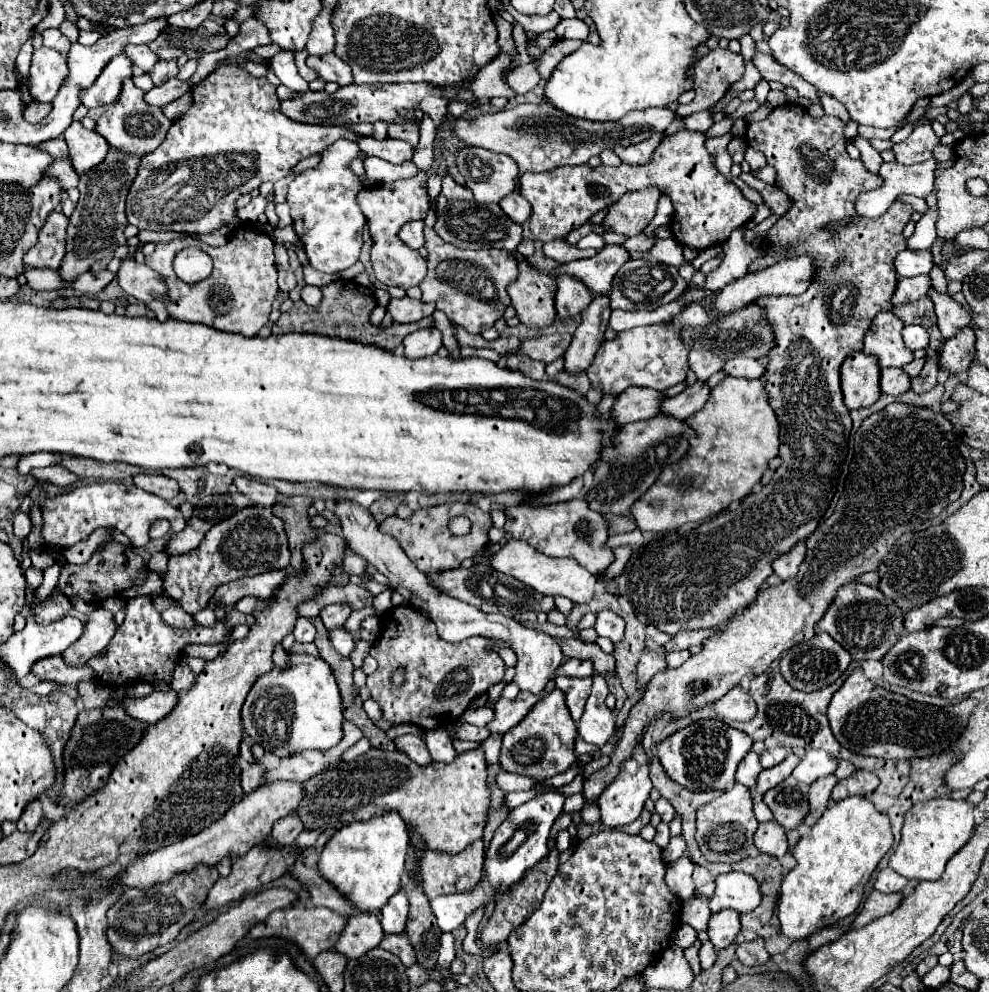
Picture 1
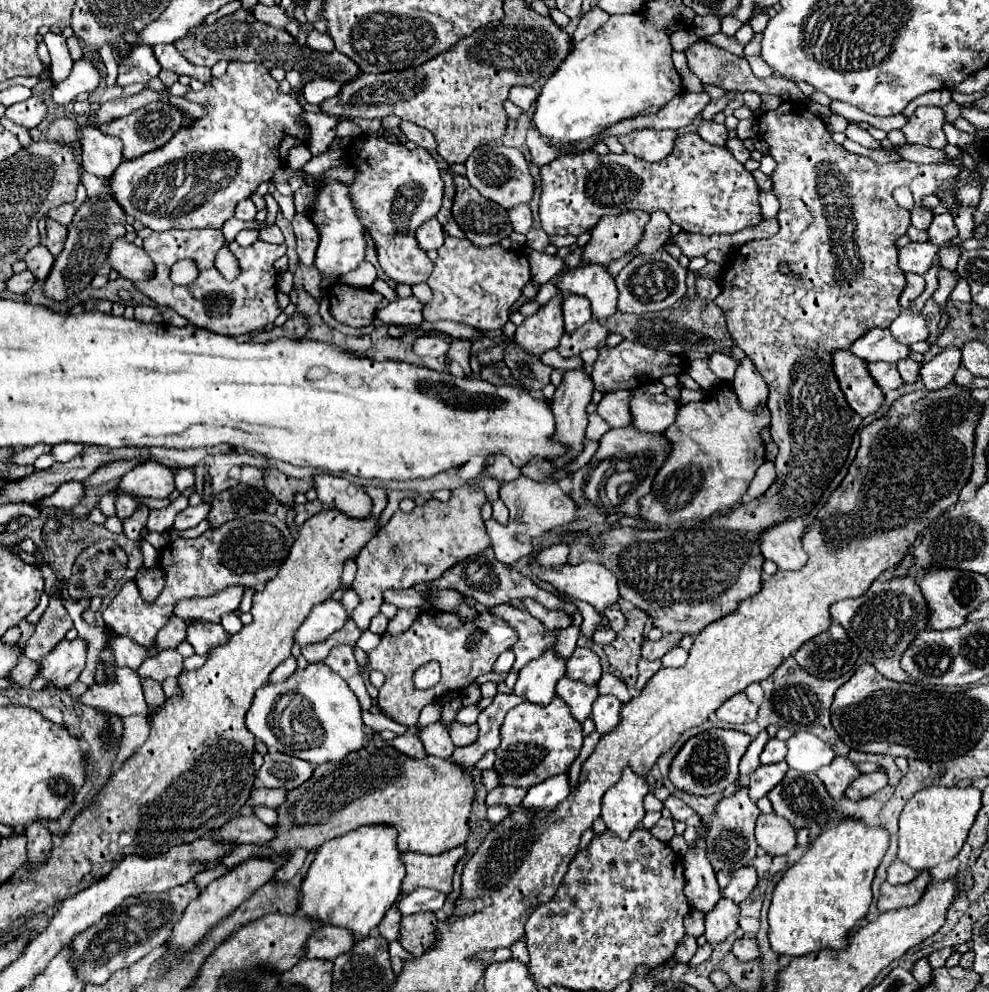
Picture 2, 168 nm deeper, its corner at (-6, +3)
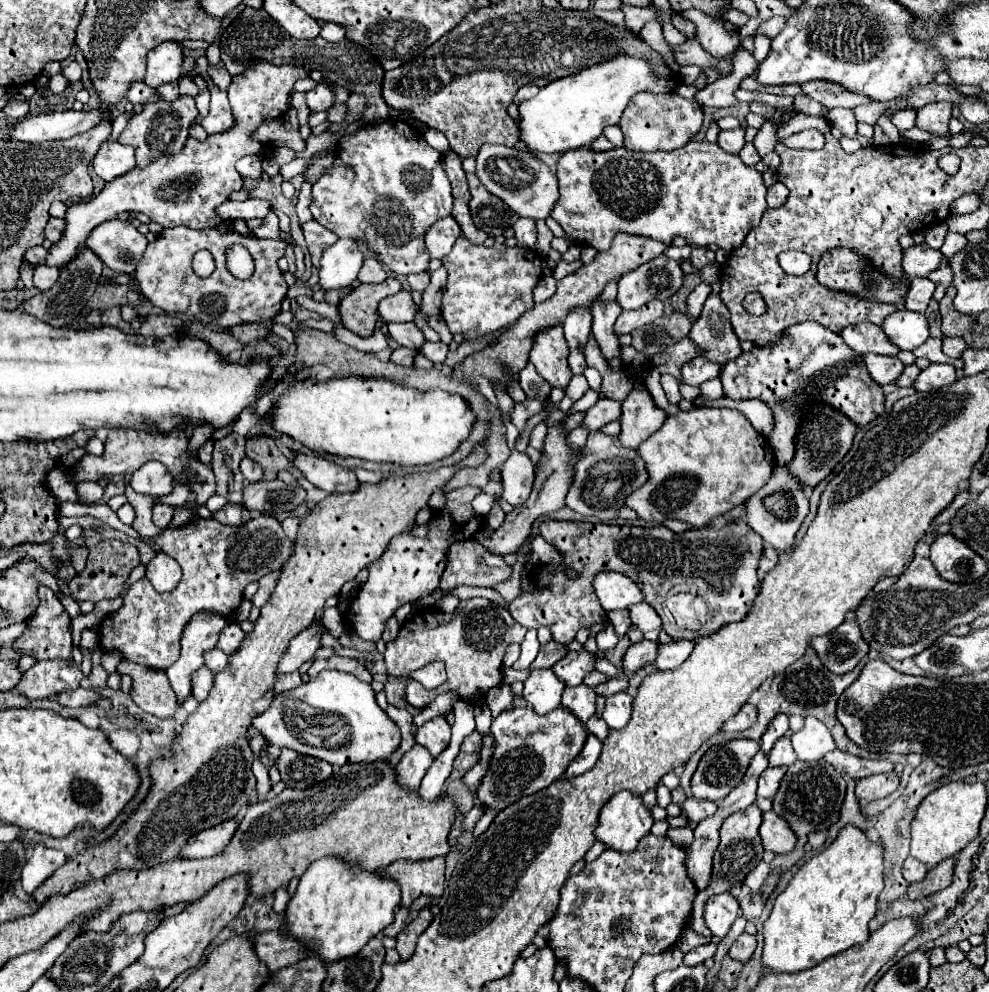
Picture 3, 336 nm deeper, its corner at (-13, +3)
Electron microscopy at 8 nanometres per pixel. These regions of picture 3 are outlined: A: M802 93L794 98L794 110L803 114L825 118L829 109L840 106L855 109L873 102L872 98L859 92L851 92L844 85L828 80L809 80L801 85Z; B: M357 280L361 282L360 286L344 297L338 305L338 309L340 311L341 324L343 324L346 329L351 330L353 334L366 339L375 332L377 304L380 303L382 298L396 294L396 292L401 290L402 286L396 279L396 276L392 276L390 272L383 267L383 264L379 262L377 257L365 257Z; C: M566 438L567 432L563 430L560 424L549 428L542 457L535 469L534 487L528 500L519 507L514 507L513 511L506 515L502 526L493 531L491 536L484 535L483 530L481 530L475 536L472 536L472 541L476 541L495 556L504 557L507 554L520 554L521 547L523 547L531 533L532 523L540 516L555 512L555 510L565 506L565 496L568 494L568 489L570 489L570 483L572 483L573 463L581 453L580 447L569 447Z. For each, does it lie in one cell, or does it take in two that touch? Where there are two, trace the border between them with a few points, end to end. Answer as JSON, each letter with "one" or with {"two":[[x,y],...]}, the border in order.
{"A":{"two":[[802,94],[808,95],[828,109]]},"B":{"two":[[391,275],[379,282],[361,283]]},"C":"one"}

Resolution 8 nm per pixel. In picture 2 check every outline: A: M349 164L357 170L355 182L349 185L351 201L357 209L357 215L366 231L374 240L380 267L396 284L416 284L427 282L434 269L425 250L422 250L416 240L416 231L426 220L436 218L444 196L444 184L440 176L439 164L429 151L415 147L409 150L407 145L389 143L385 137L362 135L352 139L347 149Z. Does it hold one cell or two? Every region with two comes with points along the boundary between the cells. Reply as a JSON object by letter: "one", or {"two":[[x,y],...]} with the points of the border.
{"A":"one"}

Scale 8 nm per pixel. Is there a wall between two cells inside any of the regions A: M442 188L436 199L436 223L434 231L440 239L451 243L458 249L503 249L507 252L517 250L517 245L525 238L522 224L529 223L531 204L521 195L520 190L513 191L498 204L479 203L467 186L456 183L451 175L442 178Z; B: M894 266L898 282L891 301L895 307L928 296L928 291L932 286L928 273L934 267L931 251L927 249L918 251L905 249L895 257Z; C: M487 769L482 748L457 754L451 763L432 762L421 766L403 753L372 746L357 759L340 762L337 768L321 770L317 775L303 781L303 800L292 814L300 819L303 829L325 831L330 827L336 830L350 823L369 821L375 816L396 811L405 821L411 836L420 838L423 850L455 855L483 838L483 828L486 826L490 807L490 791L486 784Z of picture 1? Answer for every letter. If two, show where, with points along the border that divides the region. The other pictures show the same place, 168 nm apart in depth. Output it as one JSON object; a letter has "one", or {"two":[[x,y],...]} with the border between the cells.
{"A":{"two":[[498,203],[498,206],[505,214],[521,225]]},"B":{"two":[[927,275],[916,274],[898,280]]},"C":"one"}

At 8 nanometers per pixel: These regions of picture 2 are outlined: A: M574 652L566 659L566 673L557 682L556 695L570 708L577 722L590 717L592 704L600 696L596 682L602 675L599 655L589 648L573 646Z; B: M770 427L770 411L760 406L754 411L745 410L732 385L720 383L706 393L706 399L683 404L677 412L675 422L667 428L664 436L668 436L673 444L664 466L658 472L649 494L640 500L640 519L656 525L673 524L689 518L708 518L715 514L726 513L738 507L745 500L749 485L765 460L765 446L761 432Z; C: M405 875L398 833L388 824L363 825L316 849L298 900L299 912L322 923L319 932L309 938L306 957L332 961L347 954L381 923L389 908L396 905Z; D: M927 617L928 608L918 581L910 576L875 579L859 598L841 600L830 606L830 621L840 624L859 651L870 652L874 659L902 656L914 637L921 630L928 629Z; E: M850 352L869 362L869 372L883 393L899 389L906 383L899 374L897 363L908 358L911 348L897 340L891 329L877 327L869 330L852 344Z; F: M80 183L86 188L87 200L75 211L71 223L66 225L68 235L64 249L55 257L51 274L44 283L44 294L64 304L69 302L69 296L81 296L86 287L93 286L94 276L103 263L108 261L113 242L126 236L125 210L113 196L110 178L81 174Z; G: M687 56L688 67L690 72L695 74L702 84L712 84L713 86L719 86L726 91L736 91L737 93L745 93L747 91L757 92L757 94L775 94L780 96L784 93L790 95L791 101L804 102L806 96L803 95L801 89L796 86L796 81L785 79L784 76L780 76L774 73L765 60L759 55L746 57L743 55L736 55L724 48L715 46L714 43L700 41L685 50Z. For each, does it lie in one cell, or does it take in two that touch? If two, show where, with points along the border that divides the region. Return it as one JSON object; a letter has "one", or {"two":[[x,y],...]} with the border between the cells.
{"A":{"two":[[564,675],[585,683],[595,683]]},"B":"one","C":{"two":[[322,925],[325,923],[343,925],[359,939]]},"D":"one","E":{"two":[[869,363],[877,360],[896,363]]},"F":"one","G":{"two":[[748,58],[750,70],[757,77],[764,78],[773,73]]}}

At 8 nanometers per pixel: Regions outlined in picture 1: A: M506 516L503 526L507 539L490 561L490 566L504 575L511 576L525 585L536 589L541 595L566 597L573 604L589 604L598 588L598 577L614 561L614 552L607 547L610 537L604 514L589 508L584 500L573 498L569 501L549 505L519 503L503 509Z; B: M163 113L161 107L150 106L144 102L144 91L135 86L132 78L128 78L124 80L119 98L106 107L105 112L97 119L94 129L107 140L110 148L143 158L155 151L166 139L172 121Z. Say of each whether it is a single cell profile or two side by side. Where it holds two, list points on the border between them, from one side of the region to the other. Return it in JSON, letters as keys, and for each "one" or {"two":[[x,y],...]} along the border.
{"A":{"two":[[507,537],[521,538],[540,552],[549,556],[573,558],[598,576]]},"B":"one"}

